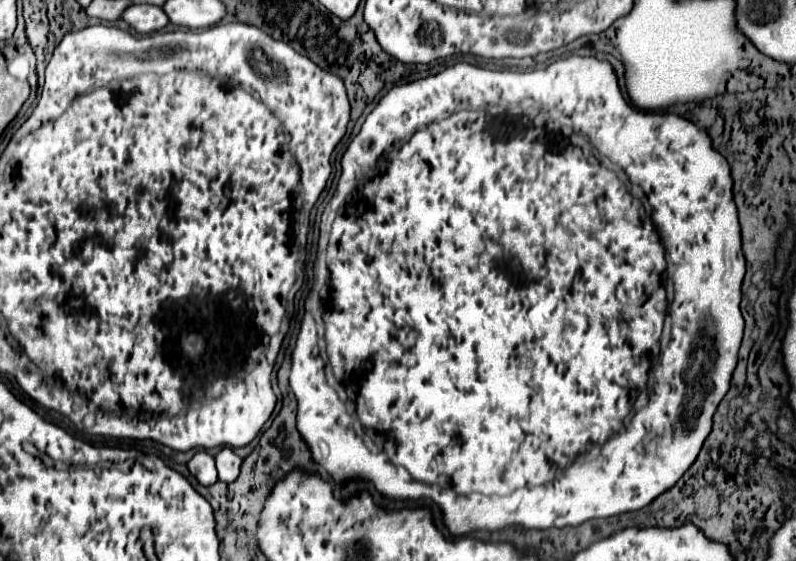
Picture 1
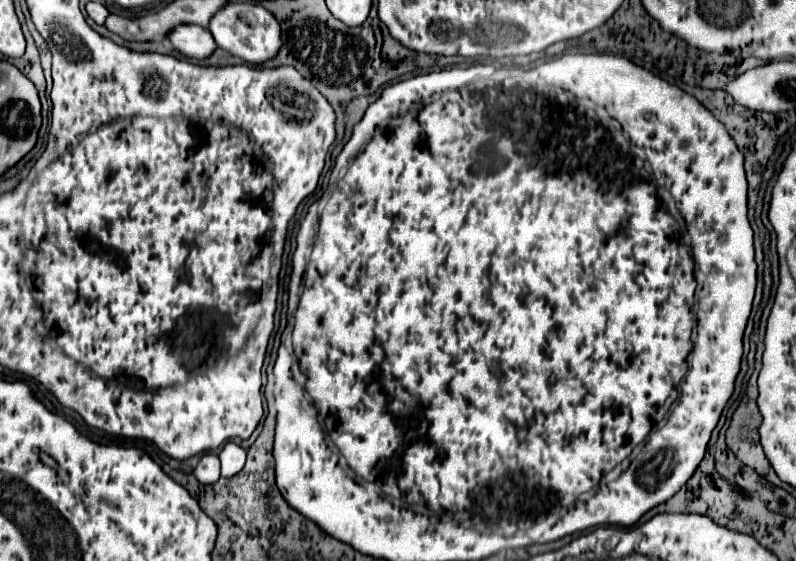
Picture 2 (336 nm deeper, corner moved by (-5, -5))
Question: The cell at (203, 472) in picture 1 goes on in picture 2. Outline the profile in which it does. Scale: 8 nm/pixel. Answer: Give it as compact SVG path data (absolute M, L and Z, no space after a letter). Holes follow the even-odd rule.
M206 453L198 467L194 469L194 475L200 483L204 485L210 485L210 483L216 483L220 479L220 459L218 455L212 455L212 453Z

